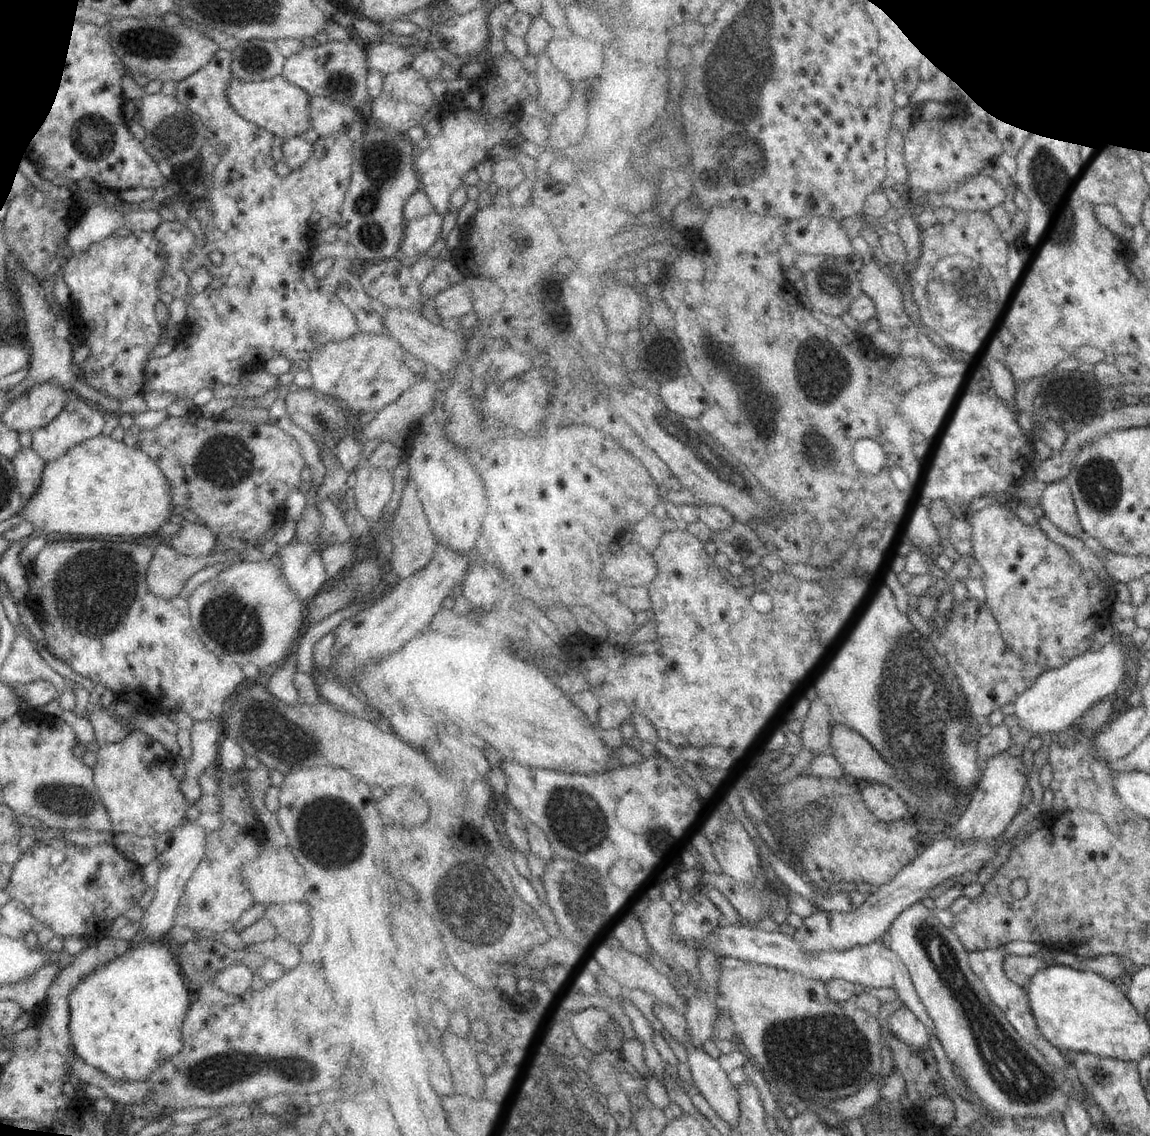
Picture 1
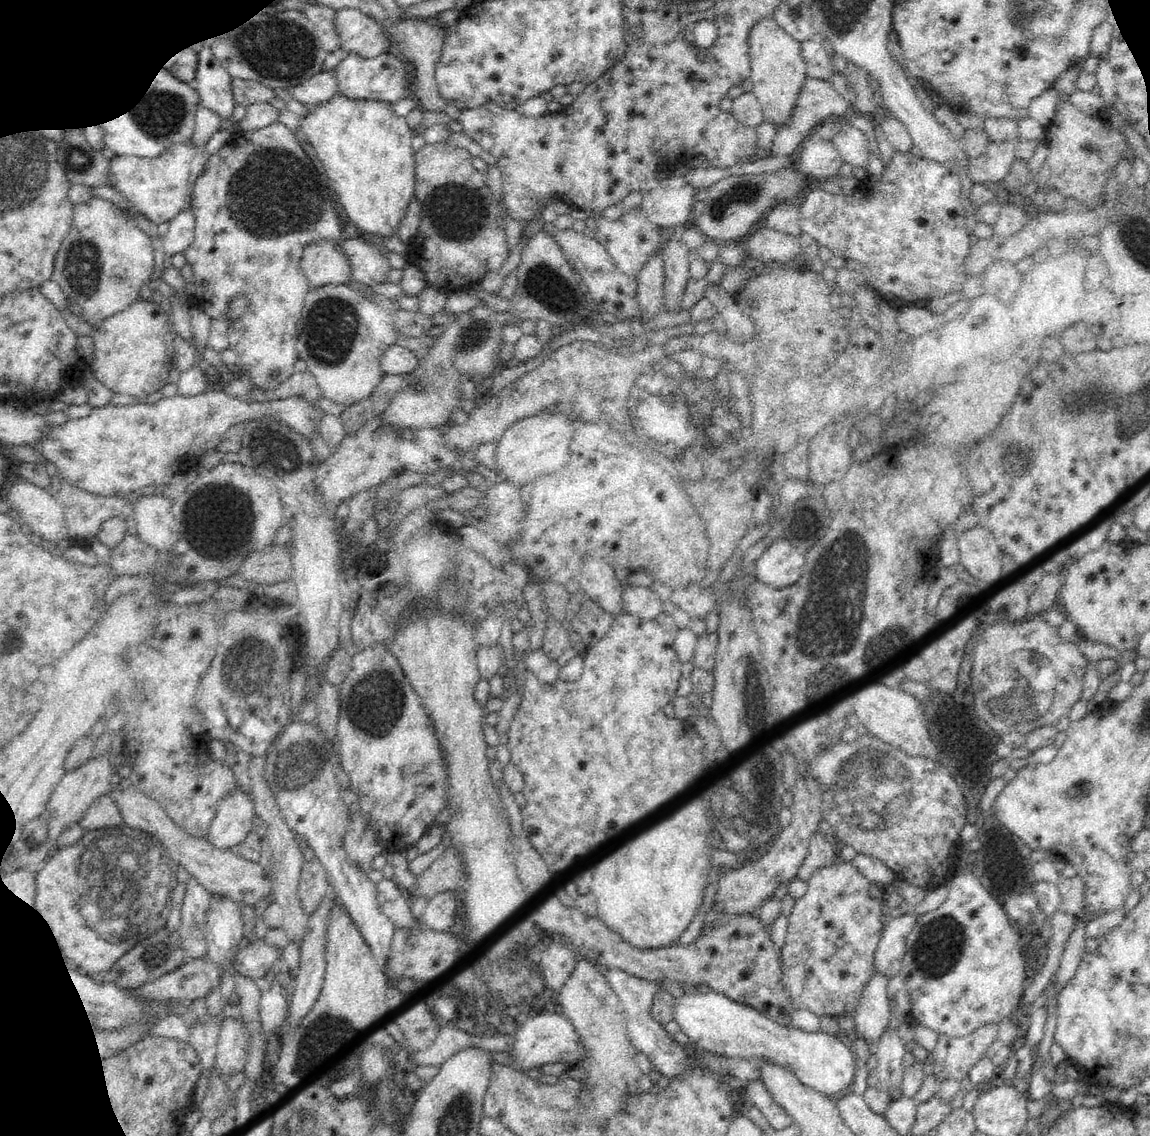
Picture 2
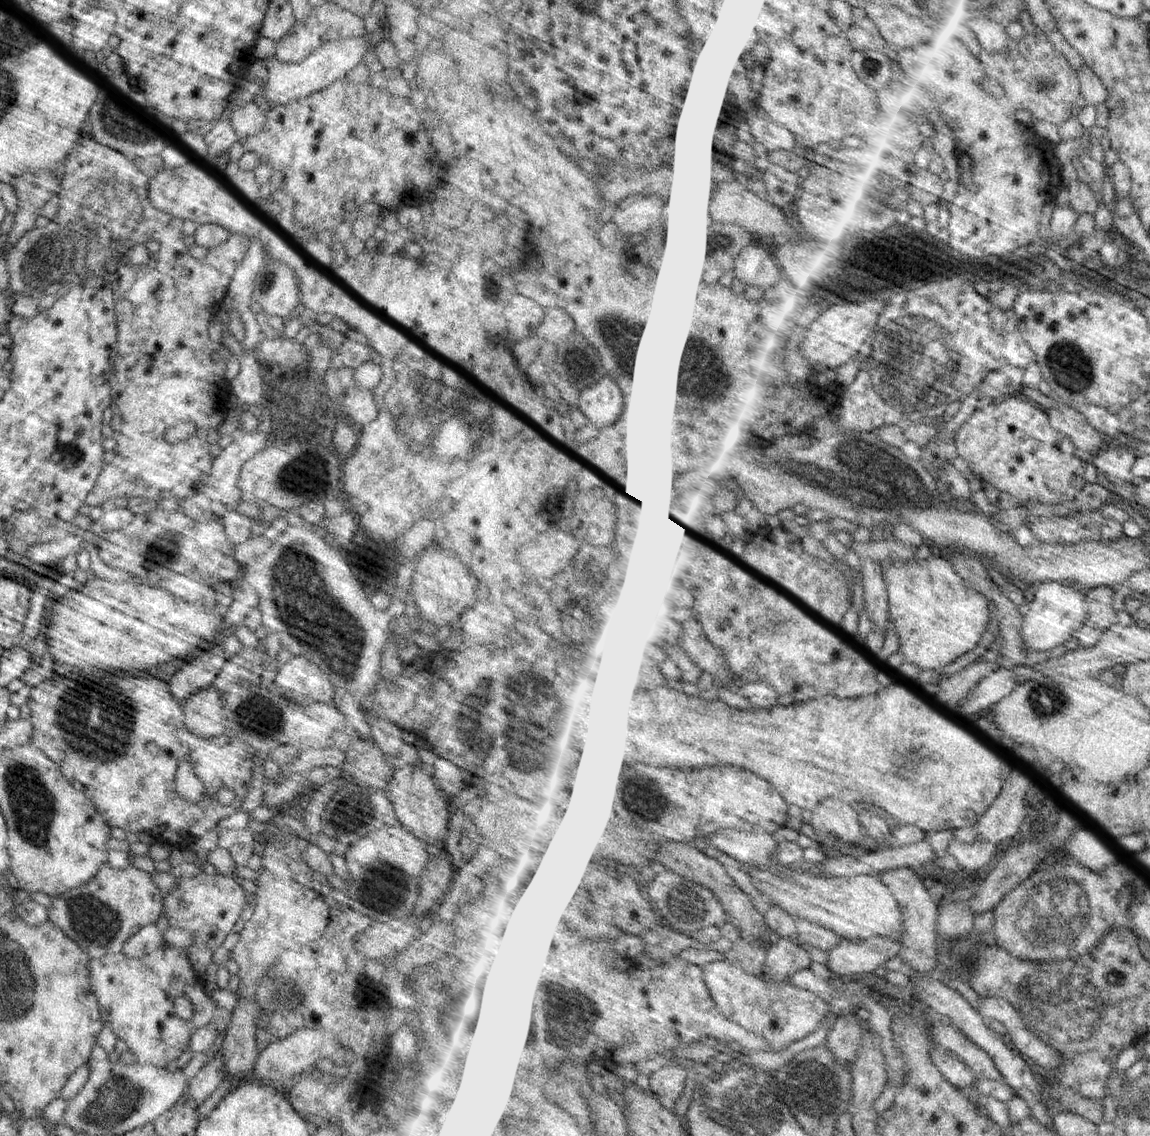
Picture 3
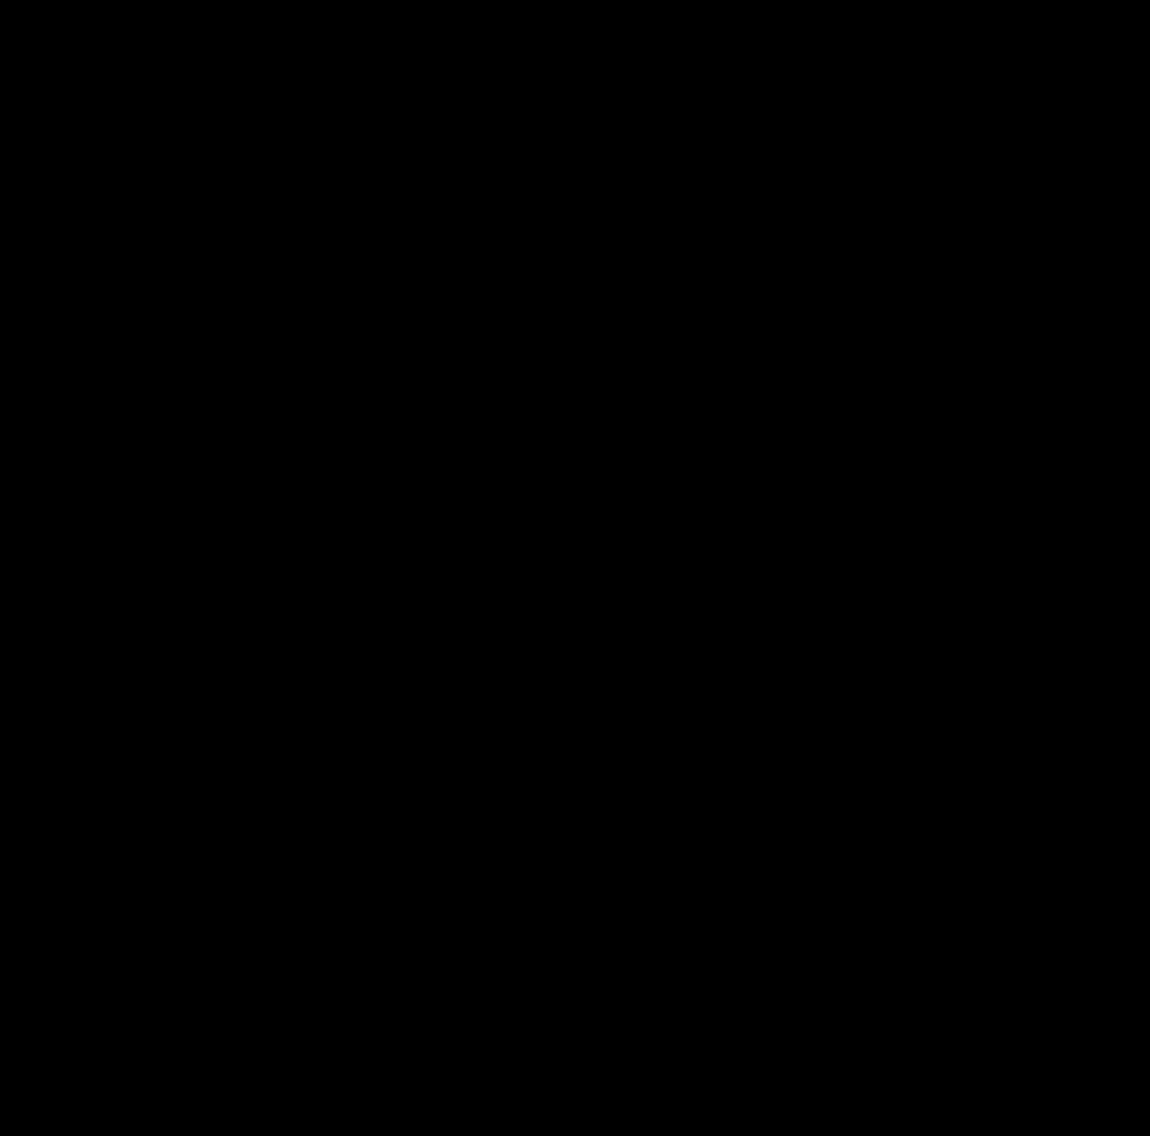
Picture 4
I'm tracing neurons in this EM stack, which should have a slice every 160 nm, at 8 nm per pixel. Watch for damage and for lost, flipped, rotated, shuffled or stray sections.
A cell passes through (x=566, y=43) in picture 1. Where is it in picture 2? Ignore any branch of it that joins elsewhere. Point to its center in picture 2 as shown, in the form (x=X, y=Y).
(x=999, y=280)

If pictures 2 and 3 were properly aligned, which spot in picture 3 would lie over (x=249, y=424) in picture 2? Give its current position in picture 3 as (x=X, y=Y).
(x=309, y=824)

